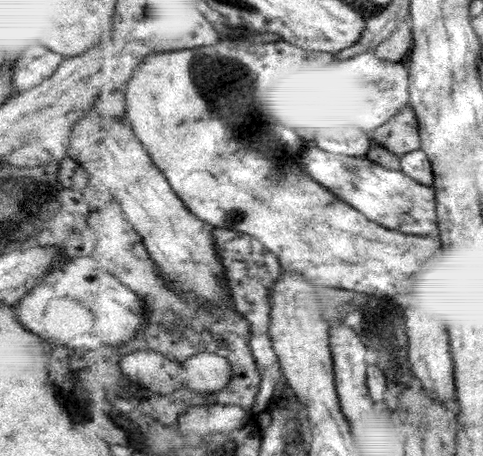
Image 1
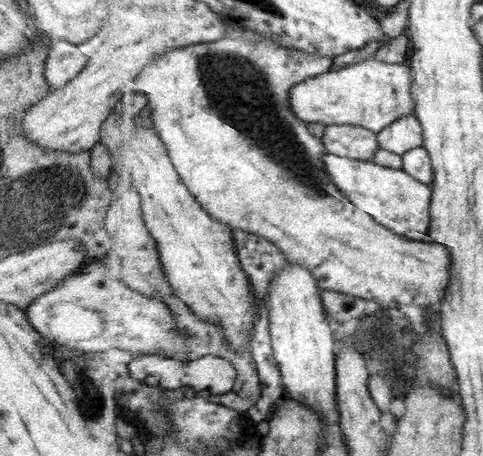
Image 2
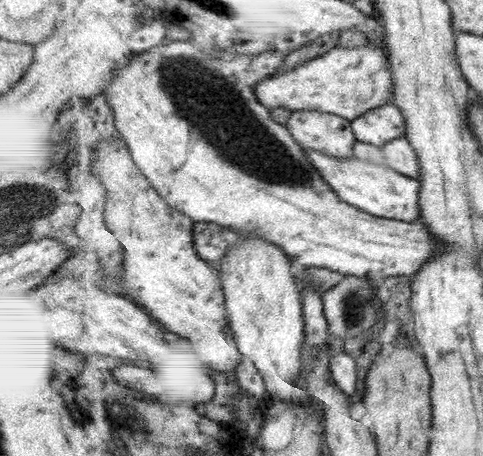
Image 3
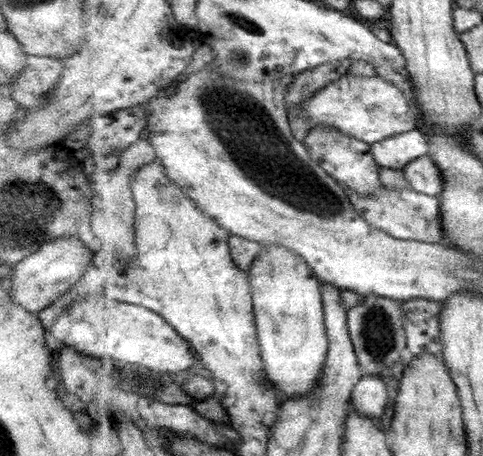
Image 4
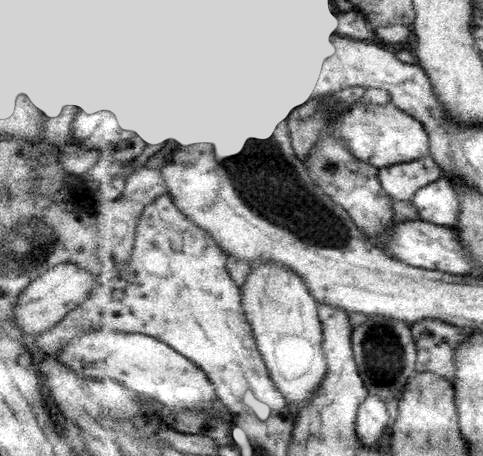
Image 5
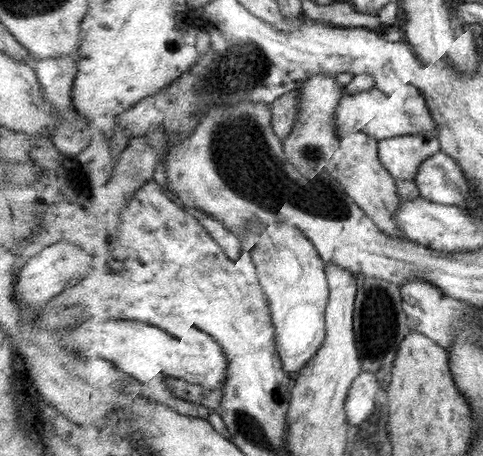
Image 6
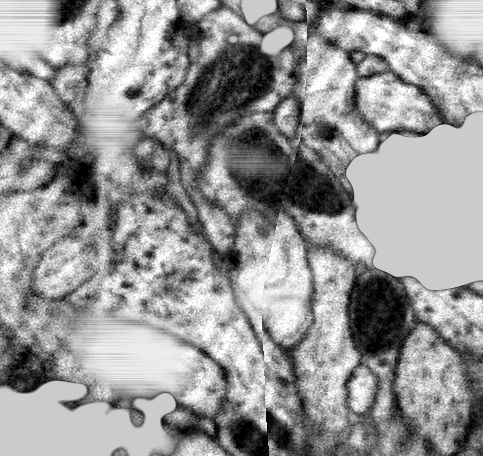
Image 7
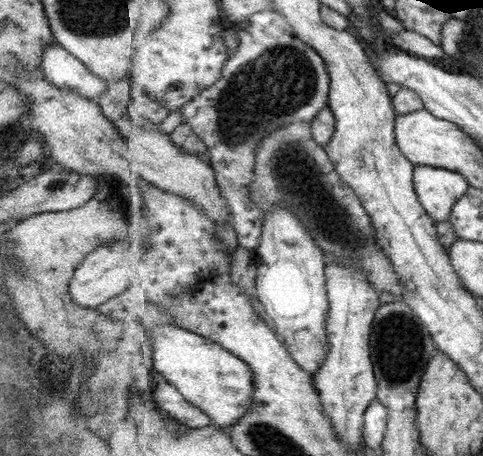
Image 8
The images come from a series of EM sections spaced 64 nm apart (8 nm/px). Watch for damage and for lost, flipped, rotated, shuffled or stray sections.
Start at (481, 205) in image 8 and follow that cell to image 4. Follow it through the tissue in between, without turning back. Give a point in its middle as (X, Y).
(424, 175)

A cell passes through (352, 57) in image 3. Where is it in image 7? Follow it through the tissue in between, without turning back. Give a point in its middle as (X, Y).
(386, 101)

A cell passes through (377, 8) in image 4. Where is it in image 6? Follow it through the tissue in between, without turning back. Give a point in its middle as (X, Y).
(342, 13)

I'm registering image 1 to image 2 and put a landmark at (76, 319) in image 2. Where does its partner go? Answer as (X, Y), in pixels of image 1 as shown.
(69, 313)

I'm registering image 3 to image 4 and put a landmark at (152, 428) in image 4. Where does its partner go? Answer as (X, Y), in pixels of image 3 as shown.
(152, 426)

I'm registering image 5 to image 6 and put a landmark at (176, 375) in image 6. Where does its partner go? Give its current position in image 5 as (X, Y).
(174, 407)

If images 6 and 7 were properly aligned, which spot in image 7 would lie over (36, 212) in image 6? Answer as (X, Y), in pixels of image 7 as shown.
(38, 213)

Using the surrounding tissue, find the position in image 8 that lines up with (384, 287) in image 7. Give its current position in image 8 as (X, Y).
(405, 324)

